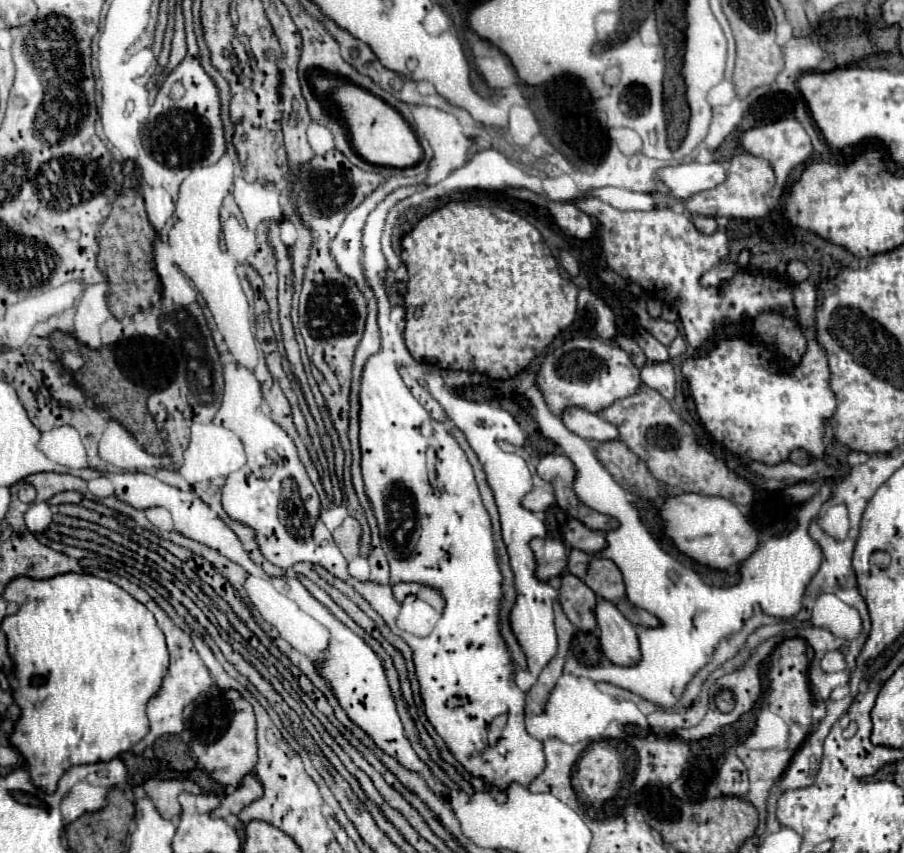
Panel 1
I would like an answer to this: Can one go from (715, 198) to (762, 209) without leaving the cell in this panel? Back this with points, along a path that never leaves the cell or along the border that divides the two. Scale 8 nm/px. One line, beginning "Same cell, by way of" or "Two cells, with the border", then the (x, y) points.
Same cell, by way of (739, 206)

